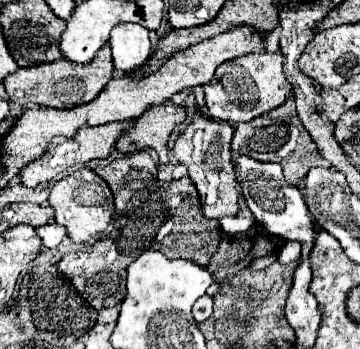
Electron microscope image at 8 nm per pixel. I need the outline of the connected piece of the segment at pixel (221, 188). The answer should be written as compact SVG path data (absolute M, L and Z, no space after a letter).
M196 115L194 121L184 129L184 133L178 137L174 145L174 155L176 159L188 167L190 179L194 181L200 201L202 201L202 211L210 219L220 219L224 215L236 215L240 211L240 195L236 189L236 179L234 179L234 167L232 155L230 155L230 141L232 141L232 125L224 121L210 119L208 115Z

